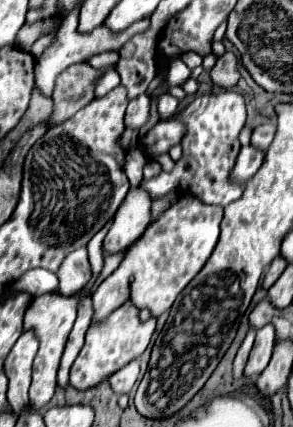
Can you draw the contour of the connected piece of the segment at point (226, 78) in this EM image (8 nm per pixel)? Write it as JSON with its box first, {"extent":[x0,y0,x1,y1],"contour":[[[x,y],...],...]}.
{"extent":[211,53,239,89],"contour":[[[225,53],[217,59],[215,67],[211,69],[211,79],[215,85],[223,89],[231,89],[239,81],[239,69],[237,69],[237,57],[233,53]]]}

